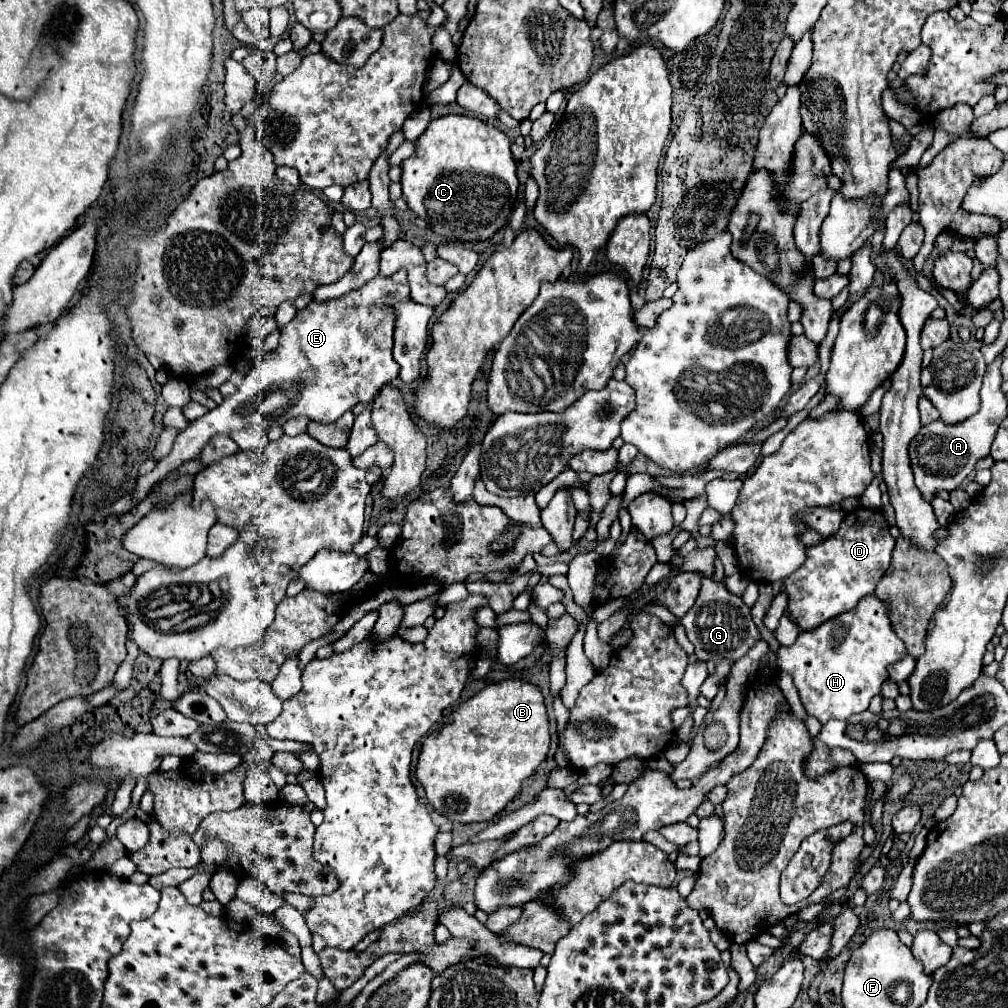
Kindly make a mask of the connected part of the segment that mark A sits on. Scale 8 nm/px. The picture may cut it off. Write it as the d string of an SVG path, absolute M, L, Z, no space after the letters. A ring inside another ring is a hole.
M997 357L985 371L983 387L981 387L981 409L969 421L961 425L945 425L941 419L921 427L917 437L913 437L909 445L909 459L915 473L915 485L921 493L931 501L937 489L953 491L957 485L973 471L975 463L989 455L989 449L995 441L1001 419L1007 417L1007 399L1001 391L1001 373L999 373L1001 357Z

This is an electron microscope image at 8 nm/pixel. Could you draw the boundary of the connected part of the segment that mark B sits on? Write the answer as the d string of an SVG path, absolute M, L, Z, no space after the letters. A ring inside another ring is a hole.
M505 679L487 685L471 699L457 705L445 725L424 738L415 775L425 789L429 803L443 817L455 823L489 821L515 797L523 777L529 777L547 757L549 741L549 721L541 691L527 681Z

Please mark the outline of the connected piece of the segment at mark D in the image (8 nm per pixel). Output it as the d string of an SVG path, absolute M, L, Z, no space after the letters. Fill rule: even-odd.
M853 509L833 537L809 547L805 565L785 581L789 595L787 613L803 631L809 631L835 615L855 609L863 597L875 591L879 577L887 571L893 545L895 539L889 535L889 525L881 509Z

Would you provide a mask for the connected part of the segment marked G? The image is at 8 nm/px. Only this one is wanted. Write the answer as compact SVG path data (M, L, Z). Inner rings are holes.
M707 577L703 579L695 605L681 619L681 625L685 627L689 641L695 645L695 655L701 663L721 663L723 659L737 661L761 639L759 629L751 621L749 607L743 603L743 599L727 591L723 583L717 583Z

